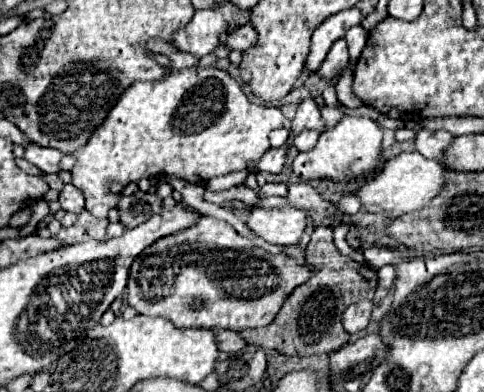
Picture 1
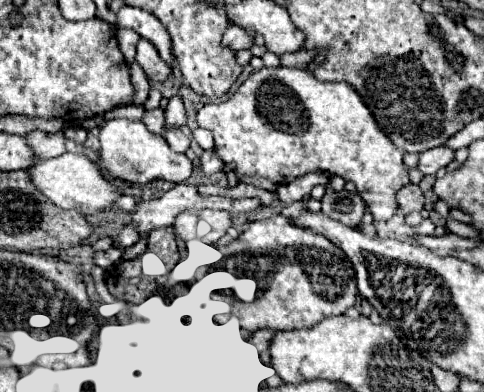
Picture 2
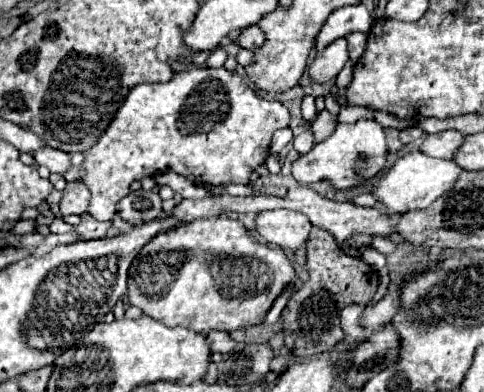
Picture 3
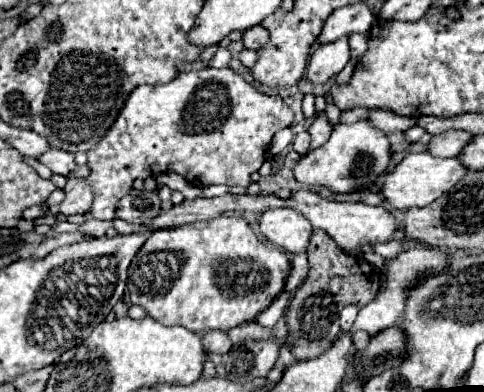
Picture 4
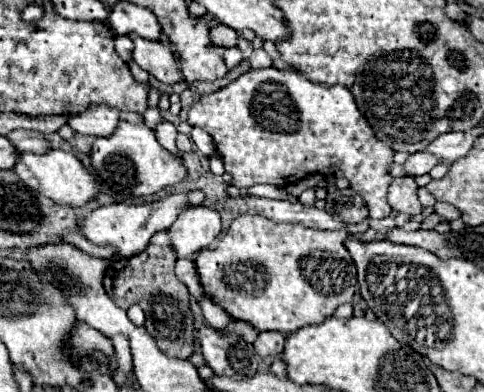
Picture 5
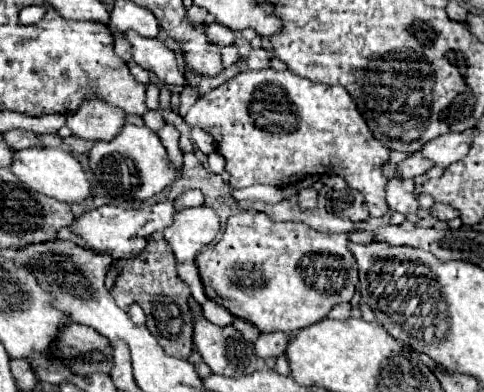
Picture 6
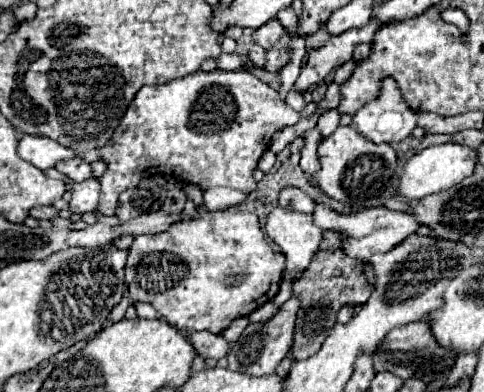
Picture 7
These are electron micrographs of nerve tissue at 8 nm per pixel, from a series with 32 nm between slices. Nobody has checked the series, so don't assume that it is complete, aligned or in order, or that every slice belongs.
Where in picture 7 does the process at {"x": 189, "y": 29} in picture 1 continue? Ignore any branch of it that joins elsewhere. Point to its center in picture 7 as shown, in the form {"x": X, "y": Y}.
{"x": 258, "y": 1}

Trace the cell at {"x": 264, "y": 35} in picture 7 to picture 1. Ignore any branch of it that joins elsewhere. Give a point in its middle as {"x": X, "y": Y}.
{"x": 244, "y": 37}

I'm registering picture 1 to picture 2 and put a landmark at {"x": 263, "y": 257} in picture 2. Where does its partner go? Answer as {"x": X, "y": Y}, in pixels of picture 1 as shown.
{"x": 220, "y": 257}

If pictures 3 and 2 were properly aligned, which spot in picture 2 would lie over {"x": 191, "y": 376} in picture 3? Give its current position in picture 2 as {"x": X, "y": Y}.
{"x": 292, "y": 376}

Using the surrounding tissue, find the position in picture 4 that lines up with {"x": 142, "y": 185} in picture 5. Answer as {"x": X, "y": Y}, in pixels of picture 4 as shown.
{"x": 341, "y": 185}

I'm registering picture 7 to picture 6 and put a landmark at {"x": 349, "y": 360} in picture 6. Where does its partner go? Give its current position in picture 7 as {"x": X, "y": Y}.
{"x": 134, "y": 360}

